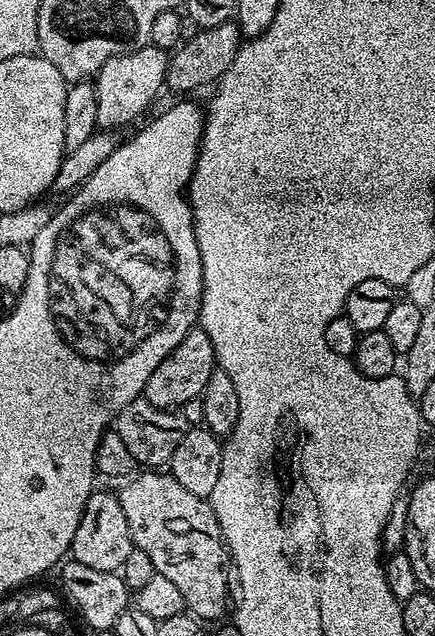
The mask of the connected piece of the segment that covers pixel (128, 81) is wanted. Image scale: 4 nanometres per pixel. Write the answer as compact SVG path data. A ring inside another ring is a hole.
M149 44L129 54L114 56L102 64L94 79L98 96L98 127L101 131L115 131L116 126L130 125L155 100L156 93L166 86L169 57L169 51Z

